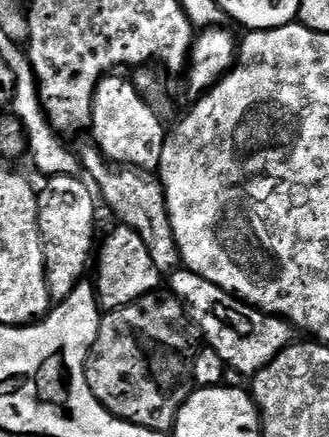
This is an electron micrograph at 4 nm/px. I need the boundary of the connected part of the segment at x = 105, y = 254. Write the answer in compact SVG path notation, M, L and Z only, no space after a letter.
M117 225L114 228L106 239L104 236L99 247L99 254L95 259L97 301L106 312L139 301L145 295L150 295L152 291L158 290L163 283L163 273L159 269L155 269L155 261L151 261L151 253L147 251L143 237L139 237L139 233L135 233L135 229L130 227Z

